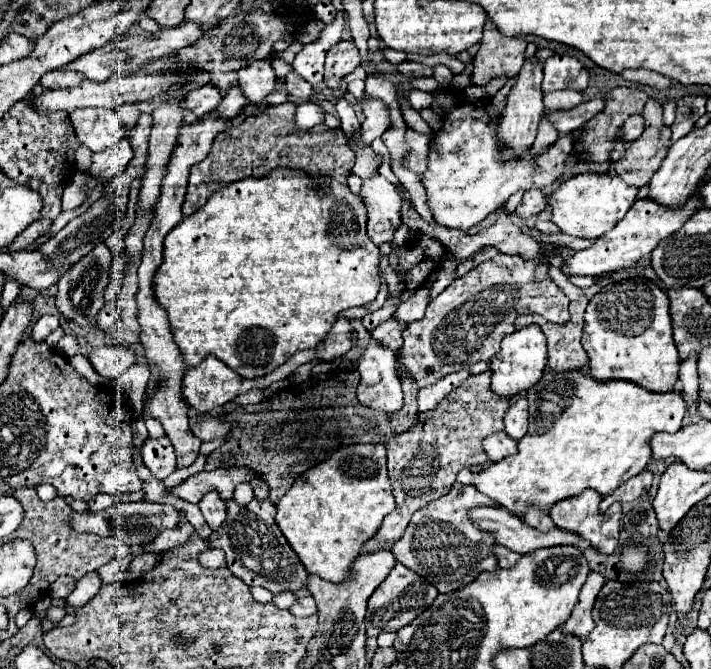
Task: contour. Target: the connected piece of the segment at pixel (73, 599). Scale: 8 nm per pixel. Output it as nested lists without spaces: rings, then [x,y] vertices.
[[[88,573],[88,575],[84,575],[82,579],[78,579],[76,589],[70,593],[70,597],[68,597],[66,601],[68,601],[72,607],[80,607],[80,605],[84,605],[86,601],[90,601],[90,599],[98,593],[100,585],[102,585],[100,577],[98,577],[96,573]]]

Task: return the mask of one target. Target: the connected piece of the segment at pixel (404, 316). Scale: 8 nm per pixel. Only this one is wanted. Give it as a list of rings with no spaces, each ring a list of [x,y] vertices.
[[[426,283],[424,287],[420,287],[418,291],[414,291],[408,301],[402,301],[400,307],[396,309],[394,317],[402,323],[410,323],[410,321],[416,321],[416,319],[422,319],[424,317],[424,311],[430,303],[430,287],[432,283]]]

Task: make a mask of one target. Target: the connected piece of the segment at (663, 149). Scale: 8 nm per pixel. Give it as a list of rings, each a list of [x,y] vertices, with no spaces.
[[[648,99],[642,113],[646,119],[644,133],[628,145],[626,155],[620,161],[610,163],[610,169],[622,175],[628,185],[644,187],[646,181],[650,181],[650,173],[654,173],[668,155],[672,131],[664,125],[662,114],[662,105],[656,99]]]

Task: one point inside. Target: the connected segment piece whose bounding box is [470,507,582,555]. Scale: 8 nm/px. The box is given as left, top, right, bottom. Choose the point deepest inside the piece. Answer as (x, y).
(511, 531)

